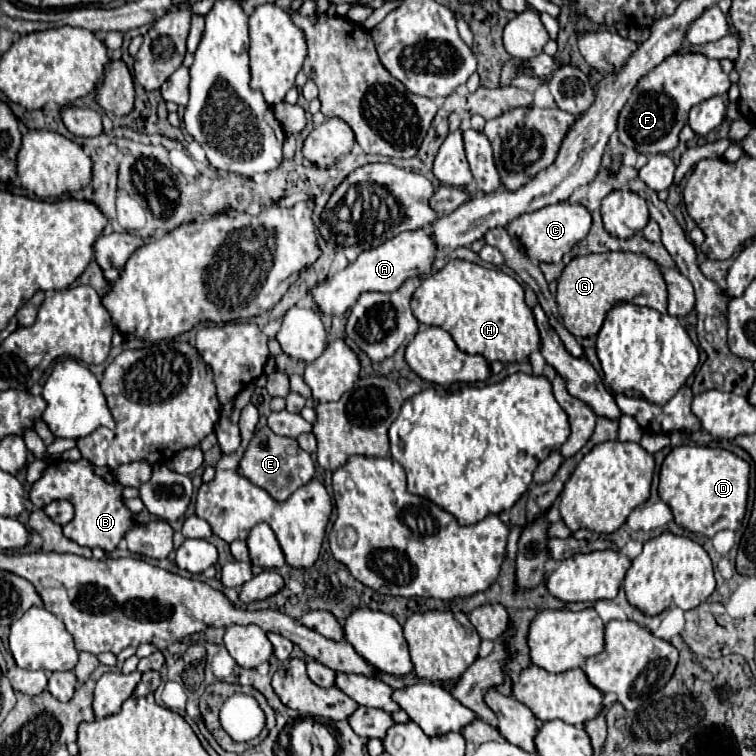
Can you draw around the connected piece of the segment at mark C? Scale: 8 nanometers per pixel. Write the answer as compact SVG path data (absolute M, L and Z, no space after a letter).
M557 203L543 207L539 211L521 215L519 219L507 225L509 237L519 239L519 243L525 249L525 255L535 263L559 263L563 255L589 233L589 229L591 229L589 211L583 205L571 205L571 203Z

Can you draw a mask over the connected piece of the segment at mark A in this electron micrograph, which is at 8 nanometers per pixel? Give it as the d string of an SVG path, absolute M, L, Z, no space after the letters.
M415 229L415 231L403 231L395 235L393 239L385 241L383 245L363 251L355 263L347 265L343 271L335 273L329 285L317 285L311 289L311 295L319 309L327 315L343 315L355 299L365 291L381 291L391 293L401 287L401 283L409 277L427 277L431 273L431 265L435 259L437 245L433 241L433 235L427 229Z

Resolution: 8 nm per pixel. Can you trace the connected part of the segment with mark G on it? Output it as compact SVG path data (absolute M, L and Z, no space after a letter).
M617 251L575 257L563 269L557 285L559 315L575 337L595 337L603 325L607 311L621 301L645 305L657 309L659 313L667 311L667 285L663 281L659 265L653 259L637 253Z

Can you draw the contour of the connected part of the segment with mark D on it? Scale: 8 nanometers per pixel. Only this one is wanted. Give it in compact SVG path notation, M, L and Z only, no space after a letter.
M679 445L665 457L661 465L659 497L671 507L675 521L691 533L713 537L723 529L735 531L739 529L747 509L749 471L749 463L727 449Z

